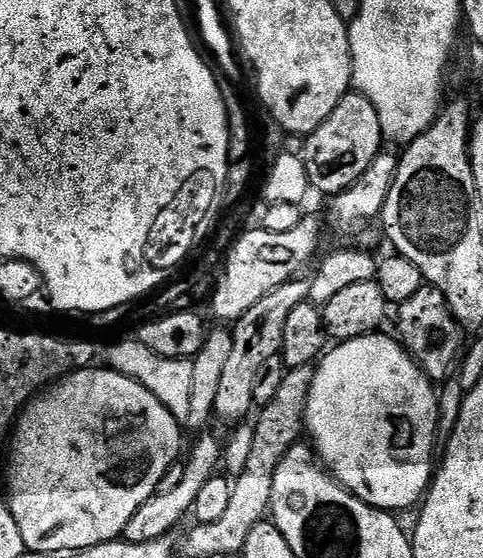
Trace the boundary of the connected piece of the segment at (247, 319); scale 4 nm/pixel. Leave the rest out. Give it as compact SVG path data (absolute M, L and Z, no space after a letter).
M293 278L270 290L266 298L254 302L254 306L250 306L250 310L246 310L246 314L242 314L242 318L238 318L231 325L233 345L218 384L214 411L216 420L225 420L226 423L232 424L235 420L242 419L248 411L253 411L254 382L258 378L258 370L262 370L266 358L274 358L280 354L282 330L286 330L286 318L290 318L294 306L303 304L307 300L308 280Z

